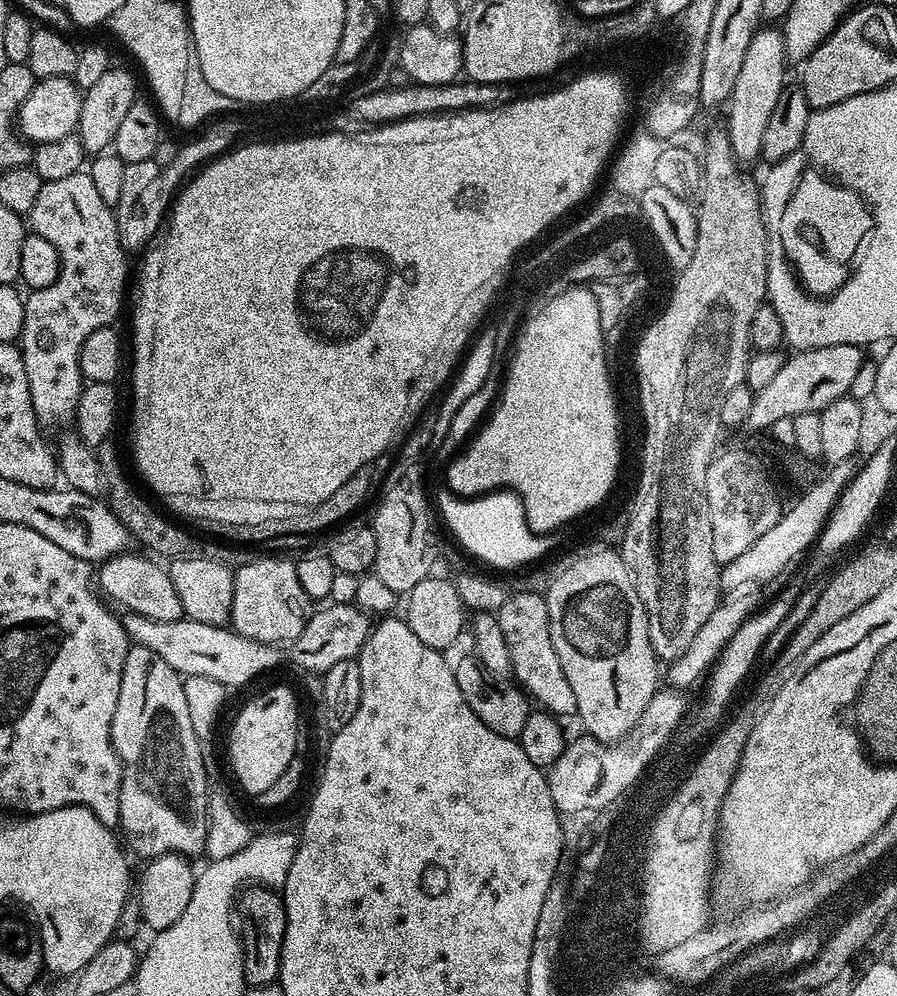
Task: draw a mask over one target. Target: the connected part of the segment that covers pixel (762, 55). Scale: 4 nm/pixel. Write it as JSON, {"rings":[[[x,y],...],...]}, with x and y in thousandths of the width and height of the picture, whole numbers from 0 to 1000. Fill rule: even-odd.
{"rings":[[[865,26],[844,28],[841,38],[836,38],[827,70],[823,70],[823,82],[818,82],[818,90],[809,101],[809,128],[816,157],[824,161],[826,166],[835,167],[834,165],[848,160],[849,138],[854,135],[854,126],[858,123],[858,114],[863,114],[863,106],[867,106],[867,98],[876,87],[874,64],[876,65],[876,53],[873,31]]]}

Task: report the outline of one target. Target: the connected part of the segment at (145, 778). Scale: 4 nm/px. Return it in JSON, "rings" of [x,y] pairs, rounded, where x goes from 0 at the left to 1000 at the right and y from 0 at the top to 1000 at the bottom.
{"rings":[[[146,648],[136,673],[136,689],[132,693],[132,709],[125,722],[125,748],[134,762],[133,834],[143,842],[142,850],[159,861],[183,859],[196,855],[200,859],[217,861],[231,849],[232,831],[232,771],[227,768],[225,744],[216,737],[214,714],[210,708],[211,692],[201,676],[186,667],[172,653]]]}

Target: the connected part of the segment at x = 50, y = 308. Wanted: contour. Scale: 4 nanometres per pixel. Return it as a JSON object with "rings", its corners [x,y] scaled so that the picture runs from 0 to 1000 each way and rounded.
{"rings":[[[94,171],[78,175],[78,179],[50,181],[47,191],[42,193],[42,203],[38,203],[38,207],[33,214],[33,229],[39,236],[51,239],[51,243],[58,244],[60,251],[65,251],[67,274],[59,285],[50,289],[39,290],[39,292],[28,300],[27,326],[25,327],[25,335],[20,342],[20,348],[22,354],[27,356],[27,366],[29,367],[31,387],[33,388],[33,400],[36,401],[40,421],[49,428],[54,428],[54,426],[71,426],[67,428],[76,428],[85,421],[85,409],[87,408],[88,398],[93,396],[96,385],[93,376],[89,374],[91,347],[96,343],[96,339],[100,339],[100,335],[105,335],[105,331],[118,329],[130,324],[128,322],[129,316],[133,315],[134,308],[138,305],[138,288],[143,285],[143,261],[138,258],[138,245],[134,242],[137,241],[136,234],[132,231],[132,227],[129,226],[129,215],[126,206],[114,203],[114,198],[109,195],[109,190],[105,188],[105,183],[99,179],[97,172]]]}

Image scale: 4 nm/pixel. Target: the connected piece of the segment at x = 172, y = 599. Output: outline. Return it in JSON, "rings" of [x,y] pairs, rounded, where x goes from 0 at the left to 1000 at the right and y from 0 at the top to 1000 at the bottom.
{"rings":[[[135,556],[124,558],[109,570],[109,590],[126,607],[136,609],[149,618],[162,618],[176,624],[194,624],[205,618],[203,600],[198,600],[198,592],[194,590],[192,575],[186,569],[177,570],[173,561],[161,558]]]}

